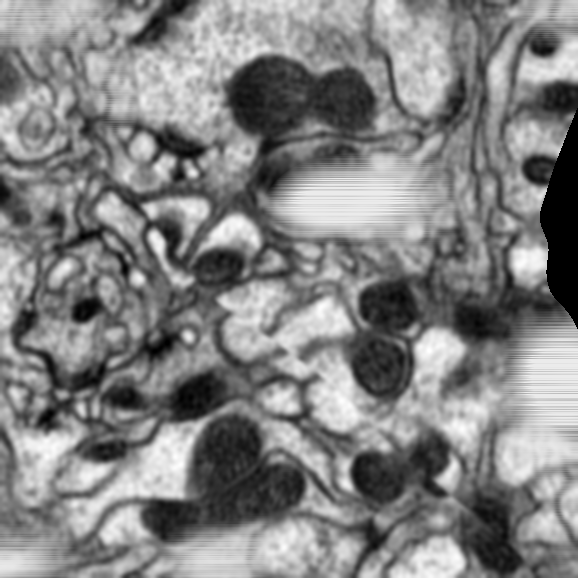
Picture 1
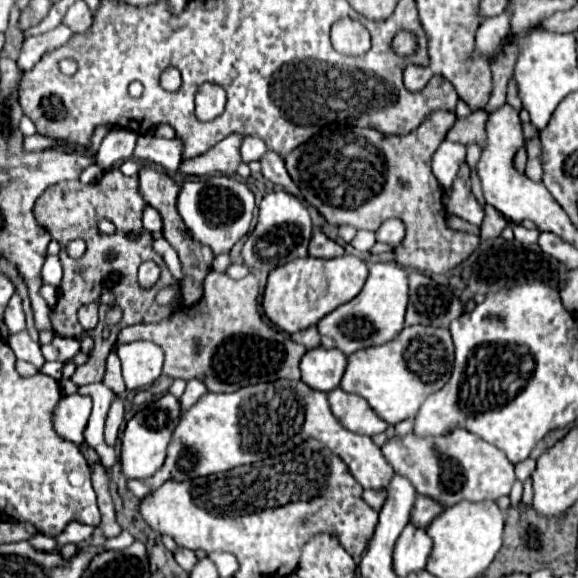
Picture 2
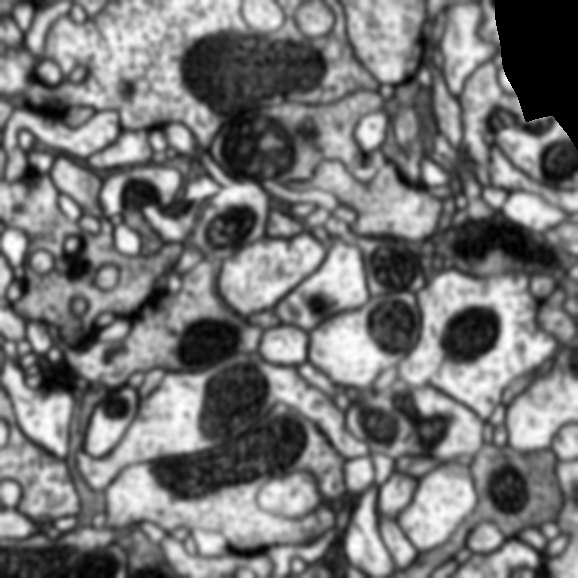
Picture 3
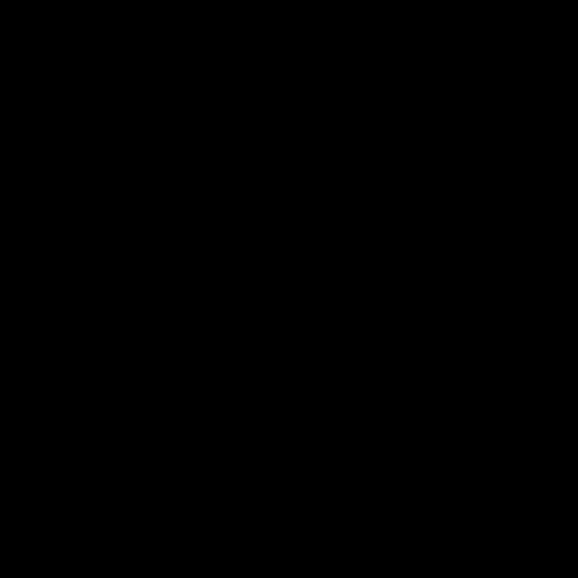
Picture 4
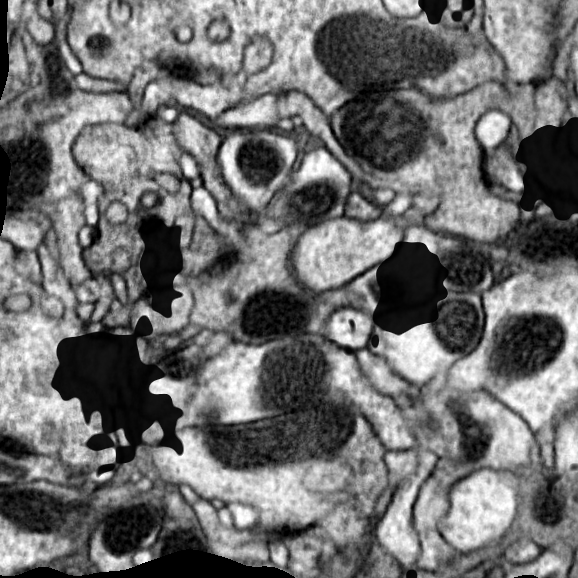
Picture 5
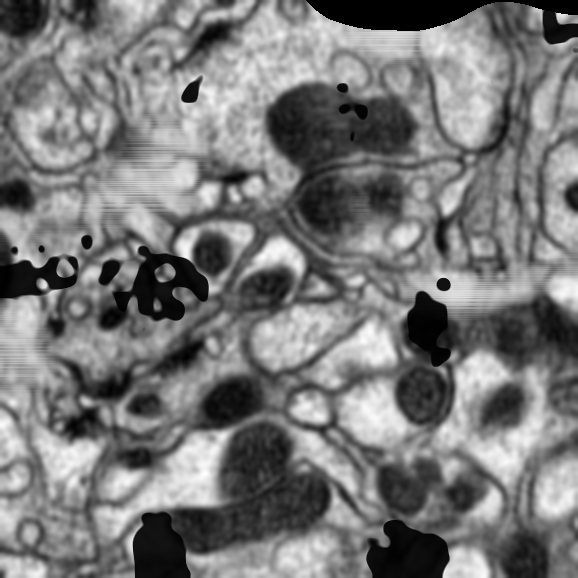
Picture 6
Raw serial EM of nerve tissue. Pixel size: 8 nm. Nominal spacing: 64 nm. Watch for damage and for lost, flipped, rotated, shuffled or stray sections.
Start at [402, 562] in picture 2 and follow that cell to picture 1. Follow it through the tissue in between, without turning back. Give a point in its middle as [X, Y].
[406, 531]

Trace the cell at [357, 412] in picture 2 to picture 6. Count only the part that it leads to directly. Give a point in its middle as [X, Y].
[334, 434]

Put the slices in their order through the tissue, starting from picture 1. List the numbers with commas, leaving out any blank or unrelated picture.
1, 6, 3, 5, 2

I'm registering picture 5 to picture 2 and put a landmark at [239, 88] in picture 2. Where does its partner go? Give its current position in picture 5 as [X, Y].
[288, 42]

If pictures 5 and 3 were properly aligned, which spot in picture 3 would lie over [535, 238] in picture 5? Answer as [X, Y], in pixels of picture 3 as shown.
[460, 230]

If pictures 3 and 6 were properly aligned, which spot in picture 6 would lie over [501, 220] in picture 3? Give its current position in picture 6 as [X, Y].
[539, 297]

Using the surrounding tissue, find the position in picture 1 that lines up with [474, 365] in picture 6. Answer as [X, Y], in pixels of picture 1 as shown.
[433, 338]

